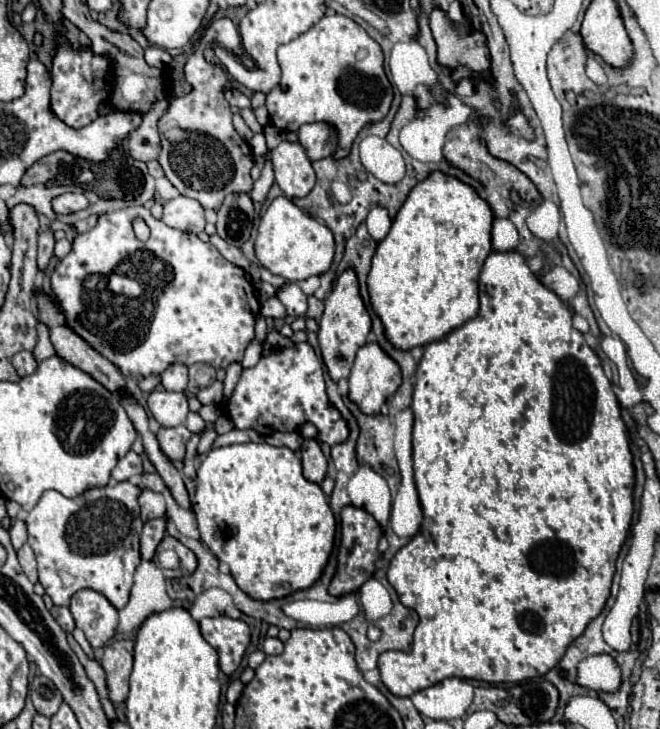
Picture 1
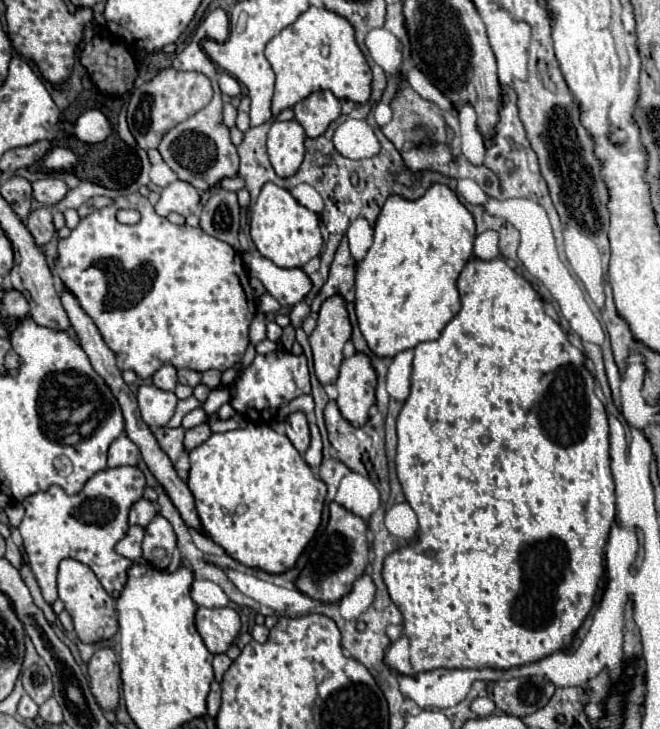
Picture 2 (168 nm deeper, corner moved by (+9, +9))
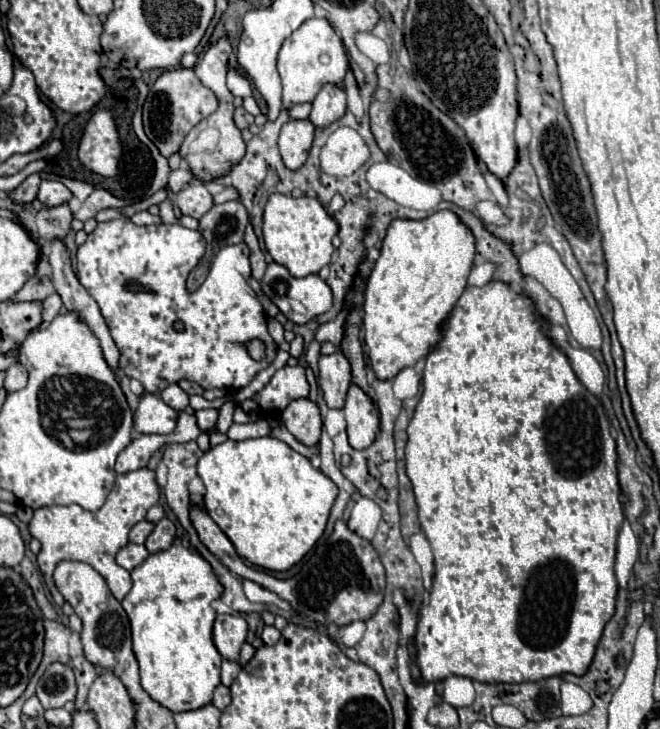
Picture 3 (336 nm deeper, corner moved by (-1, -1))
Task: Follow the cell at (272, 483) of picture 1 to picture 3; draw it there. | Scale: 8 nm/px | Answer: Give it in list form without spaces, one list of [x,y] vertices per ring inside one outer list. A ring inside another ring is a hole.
[[[271,436],[243,442],[225,440],[223,444],[217,444],[199,458],[197,474],[207,490],[203,504],[215,524],[233,542],[237,554],[249,560],[253,566],[273,572],[285,572],[293,568],[315,546],[325,532],[331,506],[337,498],[337,486],[321,470],[315,470],[305,456]]]

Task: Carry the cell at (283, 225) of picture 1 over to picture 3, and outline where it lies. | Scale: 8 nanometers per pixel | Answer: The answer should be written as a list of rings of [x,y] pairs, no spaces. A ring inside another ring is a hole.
[[[271,194],[265,216],[263,216],[262,234],[265,248],[271,258],[285,266],[295,278],[303,278],[309,274],[317,274],[323,266],[331,262],[333,244],[331,238],[337,234],[339,226],[333,216],[323,208],[323,204],[313,196],[285,196],[285,194]]]

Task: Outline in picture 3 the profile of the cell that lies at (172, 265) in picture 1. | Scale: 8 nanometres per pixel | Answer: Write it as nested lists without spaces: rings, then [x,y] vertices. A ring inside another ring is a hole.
[[[129,218],[97,224],[85,244],[77,248],[77,278],[99,304],[109,332],[121,352],[121,370],[125,376],[139,380],[145,392],[161,394],[169,384],[179,380],[193,380],[203,388],[239,390],[275,358],[277,350],[267,332],[265,310],[247,282],[251,276],[249,248],[241,242],[239,246],[225,246],[219,250],[205,282],[195,292],[189,292],[185,286],[187,276],[201,262],[205,250],[207,242],[197,230],[189,230],[181,224],[137,226]],[[177,320],[183,322],[185,330],[175,330]],[[255,338],[265,344],[265,358],[259,362],[247,352],[247,342]]]

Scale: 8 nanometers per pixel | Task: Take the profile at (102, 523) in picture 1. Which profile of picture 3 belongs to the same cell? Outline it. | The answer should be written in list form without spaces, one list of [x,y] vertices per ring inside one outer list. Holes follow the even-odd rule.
[[[143,468],[143,470],[119,474],[115,478],[113,490],[109,492],[105,504],[97,512],[87,512],[77,504],[45,506],[45,508],[35,510],[33,520],[29,522],[29,532],[33,538],[41,542],[37,564],[39,564],[39,570],[43,572],[45,584],[57,606],[63,606],[65,600],[53,582],[53,570],[63,560],[77,560],[77,562],[89,564],[105,578],[111,594],[117,600],[123,600],[127,596],[133,584],[131,574],[115,562],[115,556],[123,546],[127,546],[129,530],[145,518],[147,510],[155,506],[157,500],[159,500],[159,486],[155,482],[155,472],[149,468]]]

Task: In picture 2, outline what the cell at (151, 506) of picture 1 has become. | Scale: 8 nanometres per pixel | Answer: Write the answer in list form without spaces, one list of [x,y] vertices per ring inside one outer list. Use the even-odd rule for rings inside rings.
[[[141,498],[141,500],[135,502],[135,506],[132,506],[129,512],[129,525],[143,526],[145,528],[155,514],[157,514],[155,512],[155,504],[149,502],[149,500],[145,500],[145,498]]]

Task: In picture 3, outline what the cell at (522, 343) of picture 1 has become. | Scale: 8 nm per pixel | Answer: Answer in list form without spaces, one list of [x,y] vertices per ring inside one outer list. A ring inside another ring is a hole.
[[[491,280],[489,284],[477,288],[477,286],[467,286],[465,292],[461,294],[461,298],[457,300],[451,316],[447,318],[447,322],[443,324],[443,340],[439,342],[439,346],[429,352],[429,356],[425,358],[425,372],[423,372],[423,394],[421,400],[415,408],[415,414],[407,426],[407,446],[405,446],[405,464],[407,464],[407,476],[413,484],[413,492],[415,492],[415,500],[419,506],[419,522],[421,528],[431,544],[433,556],[435,556],[435,572],[433,572],[433,584],[429,590],[429,602],[421,604],[419,608],[419,622],[417,622],[417,634],[415,634],[415,646],[417,646],[417,656],[415,656],[415,664],[421,670],[421,678],[425,682],[439,682],[445,680],[449,676],[465,676],[477,682],[535,682],[535,680],[543,680],[549,676],[559,676],[559,674],[585,674],[585,670],[589,668],[593,654],[595,654],[595,646],[601,638],[603,626],[609,622],[609,618],[615,612],[615,600],[617,600],[617,580],[615,580],[615,542],[617,542],[617,534],[621,530],[621,524],[625,520],[623,516],[623,508],[621,508],[621,488],[619,488],[619,480],[617,480],[617,450],[615,450],[615,440],[609,434],[609,420],[605,416],[603,406],[599,404],[597,396],[593,396],[575,376],[567,354],[549,338],[549,320],[545,316],[541,316],[535,310],[535,304],[529,296],[525,296],[523,292],[515,292],[509,284],[499,282],[499,280]]]

